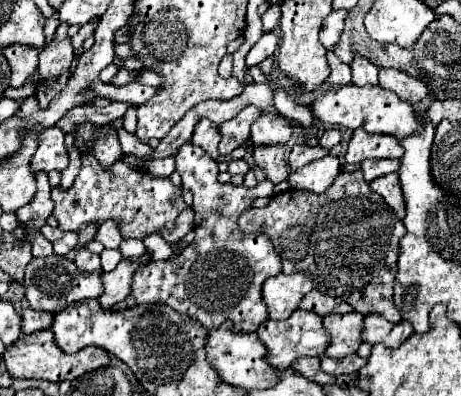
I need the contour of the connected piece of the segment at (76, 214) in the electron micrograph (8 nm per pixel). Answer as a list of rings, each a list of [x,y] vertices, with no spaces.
[[[92,151],[82,159],[82,169],[74,185],[66,191],[52,191],[54,217],[64,231],[78,231],[84,223],[104,223],[106,219],[118,219],[122,237],[144,239],[150,233],[158,233],[164,225],[172,225],[176,217],[186,209],[182,189],[174,187],[170,179],[154,179],[146,171],[128,167],[122,159],[108,171],[94,159]]]

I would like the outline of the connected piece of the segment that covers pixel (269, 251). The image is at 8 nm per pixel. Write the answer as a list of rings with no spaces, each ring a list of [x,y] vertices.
[[[184,143],[174,159],[182,187],[194,193],[196,237],[174,261],[150,261],[142,267],[134,275],[132,295],[138,303],[168,303],[172,309],[200,321],[206,329],[218,329],[224,321],[232,321],[234,331],[258,331],[268,319],[262,285],[268,277],[282,273],[282,263],[266,235],[242,233],[236,221],[256,197],[272,197],[274,183],[264,179],[254,189],[220,183],[216,179],[218,163],[202,147],[194,147],[192,143]]]

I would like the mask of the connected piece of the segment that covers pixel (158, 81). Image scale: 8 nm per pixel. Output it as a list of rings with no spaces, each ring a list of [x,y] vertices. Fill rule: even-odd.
[[[142,71],[142,75],[136,79],[138,83],[144,83],[144,85],[162,85],[164,83],[164,77],[154,73],[154,71]]]

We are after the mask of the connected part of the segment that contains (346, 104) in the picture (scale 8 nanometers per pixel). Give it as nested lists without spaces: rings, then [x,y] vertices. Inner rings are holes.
[[[348,85],[348,87],[330,89],[320,99],[316,99],[312,111],[322,123],[344,125],[348,129],[360,127],[368,133],[386,133],[398,139],[404,139],[406,135],[412,135],[414,131],[422,131],[422,123],[418,123],[418,117],[414,115],[414,107],[408,101],[402,101],[398,95],[382,89],[380,85],[376,87]]]

